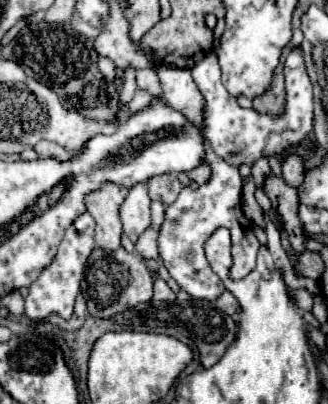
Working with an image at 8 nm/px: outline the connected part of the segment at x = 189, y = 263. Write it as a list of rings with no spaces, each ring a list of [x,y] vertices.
[[[207,149],[207,163],[213,171],[211,181],[197,189],[185,187],[179,193],[179,197],[171,205],[167,205],[165,221],[159,231],[159,255],[169,275],[177,281],[177,285],[185,293],[189,293],[193,299],[215,301],[227,289],[205,259],[205,249],[203,249],[205,241],[219,227],[237,229],[237,249],[245,251],[245,273],[255,269],[255,259],[257,259],[257,251],[261,245],[253,233],[253,223],[241,211],[243,183],[239,177],[239,169],[233,169],[233,165],[225,165],[225,161],[221,161],[211,149]]]

